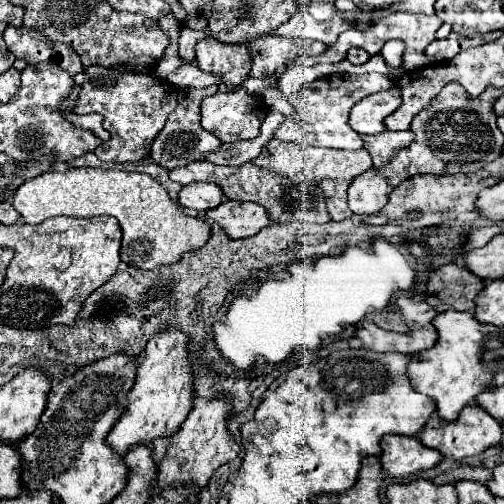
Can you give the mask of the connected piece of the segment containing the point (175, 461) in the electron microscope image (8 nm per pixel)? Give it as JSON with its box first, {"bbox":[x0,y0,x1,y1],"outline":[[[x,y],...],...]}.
{"bbox":[152,395,240,493],"outline":[[[220,395],[212,399],[196,397],[192,403],[192,411],[186,417],[186,421],[180,425],[180,429],[172,437],[160,437],[152,443],[152,453],[158,465],[158,479],[154,493],[158,489],[164,489],[166,485],[184,485],[184,483],[196,483],[198,487],[204,487],[210,479],[210,475],[224,463],[232,461],[240,447],[236,445],[232,433],[228,431],[228,419],[232,415],[232,397]]]}

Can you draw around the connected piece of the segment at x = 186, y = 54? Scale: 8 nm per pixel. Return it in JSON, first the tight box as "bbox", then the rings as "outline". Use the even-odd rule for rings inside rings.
{"bbox":[178,27,210,63],"outline":[[[184,27],[182,33],[180,33],[180,37],[178,37],[178,55],[180,55],[180,59],[184,63],[194,63],[194,45],[200,39],[208,37],[208,35],[210,35],[208,29],[206,31],[192,31],[192,29]]]}

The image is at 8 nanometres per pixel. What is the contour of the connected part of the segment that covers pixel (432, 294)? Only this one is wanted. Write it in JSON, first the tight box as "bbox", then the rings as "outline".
{"bbox":[424,263,484,311],"outline":[[[452,263],[430,273],[424,301],[436,311],[474,311],[474,299],[484,287],[484,279],[476,277],[466,265]]]}

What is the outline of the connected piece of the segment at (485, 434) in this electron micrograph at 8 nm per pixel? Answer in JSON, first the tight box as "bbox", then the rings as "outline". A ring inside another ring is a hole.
{"bbox":[420,405,502,459],"outline":[[[478,405],[464,407],[456,421],[444,421],[442,417],[436,417],[436,413],[434,413],[430,417],[430,421],[426,423],[426,427],[422,429],[422,437],[420,437],[420,441],[426,447],[440,451],[448,459],[464,459],[468,455],[478,455],[478,453],[486,451],[488,447],[498,445],[500,439],[502,439],[500,423],[494,417],[490,417],[484,409],[480,409]]]}

